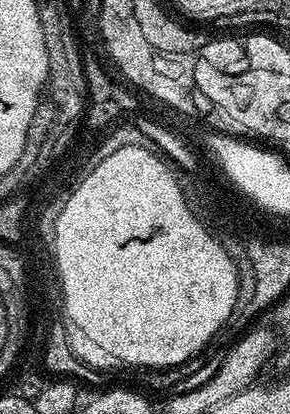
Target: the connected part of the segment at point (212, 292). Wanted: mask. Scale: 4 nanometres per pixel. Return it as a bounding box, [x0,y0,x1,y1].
[52,147,239,369]

